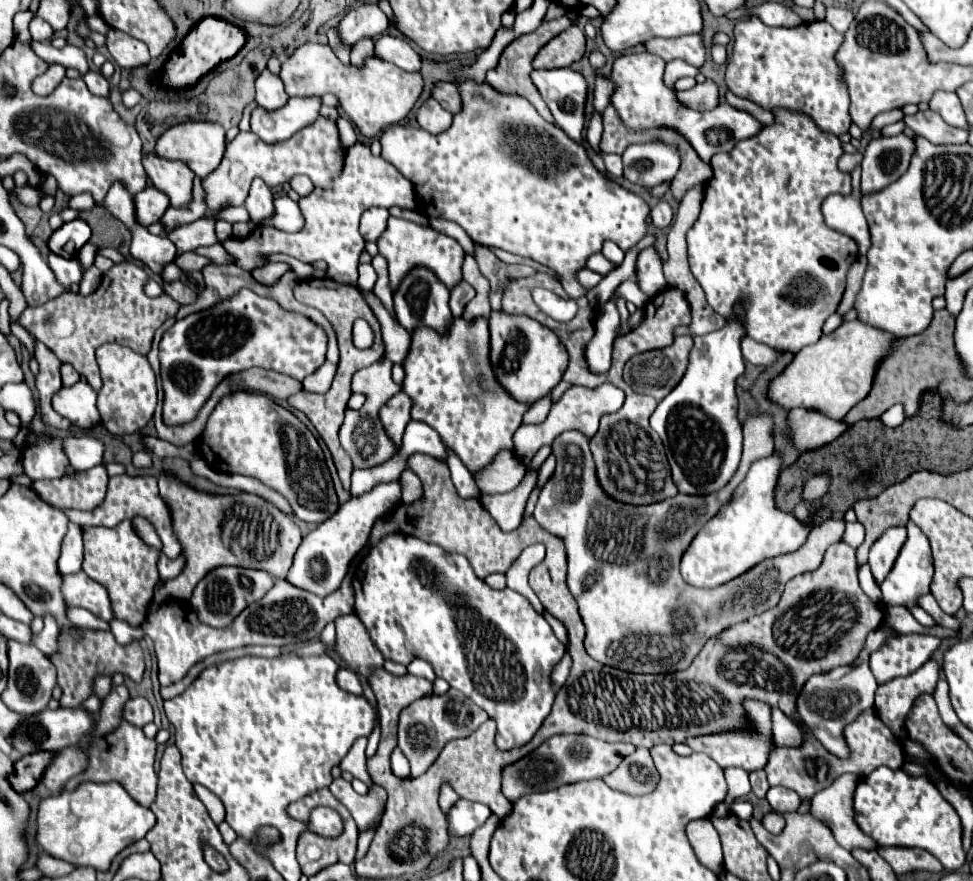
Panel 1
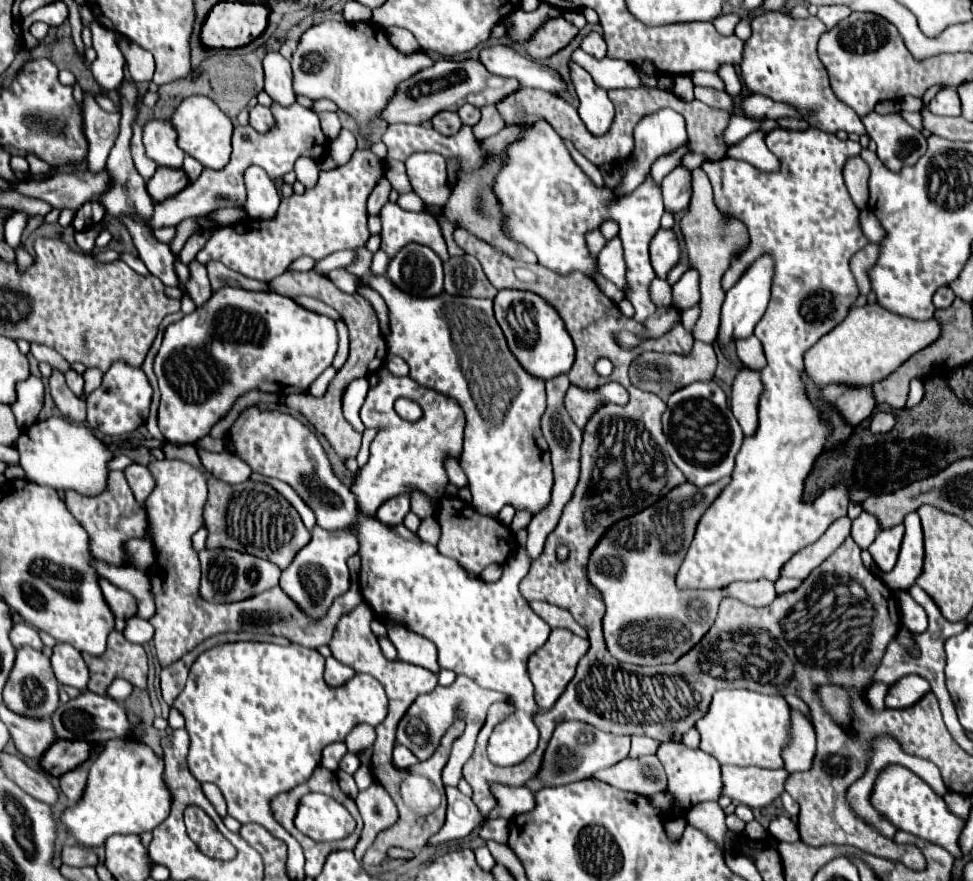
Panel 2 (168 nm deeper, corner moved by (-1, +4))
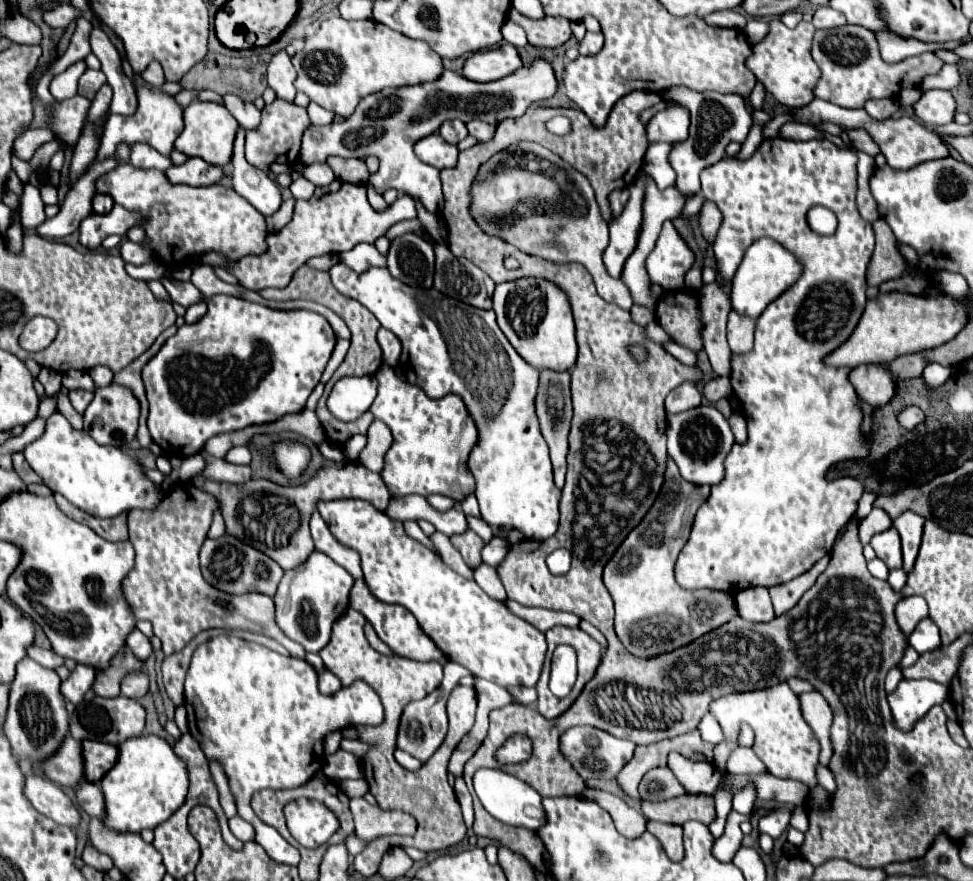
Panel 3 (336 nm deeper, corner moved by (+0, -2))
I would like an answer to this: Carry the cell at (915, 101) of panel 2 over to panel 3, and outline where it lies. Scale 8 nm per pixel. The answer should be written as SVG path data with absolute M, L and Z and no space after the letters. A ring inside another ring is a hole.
M912 87L912 89L904 89L900 95L898 95L898 101L904 103L904 105L914 105L918 101L918 97L922 95L922 89L920 87Z

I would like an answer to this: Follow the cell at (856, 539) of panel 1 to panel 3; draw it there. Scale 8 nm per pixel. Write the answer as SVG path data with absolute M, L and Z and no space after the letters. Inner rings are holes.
M874 507L870 511L870 515L860 521L860 541L866 545L866 543L870 543L870 539L876 533L882 533L882 531L886 531L890 527L892 527L892 519L888 517L888 513L878 509L878 507Z

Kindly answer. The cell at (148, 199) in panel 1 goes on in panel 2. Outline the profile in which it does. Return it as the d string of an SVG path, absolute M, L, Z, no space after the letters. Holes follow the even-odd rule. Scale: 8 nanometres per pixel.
M157 167L155 175L147 181L147 191L153 201L165 201L167 197L173 197L183 191L187 185L187 175L181 169Z

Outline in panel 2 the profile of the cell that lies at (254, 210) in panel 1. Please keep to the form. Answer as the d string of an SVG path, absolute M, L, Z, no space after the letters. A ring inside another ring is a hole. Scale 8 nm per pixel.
M249 167L245 171L245 185L247 185L247 203L245 211L253 219L273 219L281 197L275 189L275 183L261 167Z

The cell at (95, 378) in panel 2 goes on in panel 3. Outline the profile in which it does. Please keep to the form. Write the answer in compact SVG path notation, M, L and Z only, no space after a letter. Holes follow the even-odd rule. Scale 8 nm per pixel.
M94 367L94 369L90 371L90 377L92 377L92 381L94 381L96 387L106 387L106 385L112 383L114 373L112 373L110 367Z

